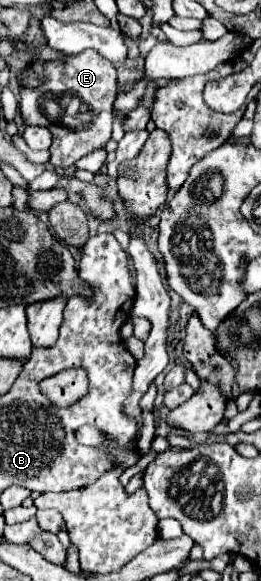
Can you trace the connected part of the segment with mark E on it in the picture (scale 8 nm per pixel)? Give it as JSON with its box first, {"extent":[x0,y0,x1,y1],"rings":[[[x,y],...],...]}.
{"extent":[20,49,118,169],"rings":[[[88,49],[72,55],[68,63],[30,63],[30,67],[40,73],[44,83],[36,89],[20,89],[20,113],[26,125],[40,125],[52,133],[48,163],[66,169],[84,155],[104,149],[112,137],[112,111],[118,93],[114,65]]]}

